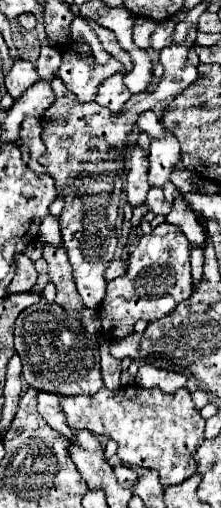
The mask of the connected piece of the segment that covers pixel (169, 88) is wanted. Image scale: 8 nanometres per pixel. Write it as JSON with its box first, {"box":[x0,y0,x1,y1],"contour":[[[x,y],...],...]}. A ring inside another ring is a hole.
{"box":[40,42,198,308],"contour":[[[184,42],[182,46],[180,44],[172,44],[172,46],[168,46],[168,48],[164,48],[162,52],[160,52],[160,62],[164,64],[164,76],[162,76],[162,80],[160,80],[160,84],[156,86],[156,90],[154,92],[144,92],[144,94],[138,94],[138,96],[131,96],[130,100],[128,100],[128,110],[126,112],[120,112],[120,114],[112,114],[108,108],[104,108],[104,106],[100,106],[100,104],[96,104],[96,102],[90,102],[90,104],[82,104],[82,102],[78,102],[78,98],[72,94],[72,92],[68,92],[68,88],[64,86],[64,82],[60,82],[60,78],[54,78],[52,80],[52,90],[54,90],[54,102],[52,102],[52,106],[44,112],[44,116],[40,118],[42,120],[42,142],[46,144],[46,152],[40,156],[40,164],[44,164],[46,168],[48,168],[48,174],[54,178],[54,182],[56,182],[56,188],[58,188],[58,192],[62,192],[64,194],[64,210],[62,210],[62,214],[60,214],[60,226],[62,226],[62,240],[64,240],[64,248],[66,248],[66,252],[68,252],[68,258],[70,258],[70,264],[72,264],[72,274],[74,274],[74,282],[76,282],[76,286],[78,286],[78,292],[80,292],[80,296],[82,296],[82,300],[84,300],[84,306],[86,308],[98,308],[98,304],[104,300],[104,294],[106,294],[106,282],[104,282],[104,272],[106,272],[106,268],[110,266],[110,262],[112,262],[112,258],[114,258],[114,250],[116,250],[116,232],[110,232],[110,228],[108,226],[114,226],[114,224],[110,224],[114,218],[114,214],[118,212],[118,206],[120,206],[120,194],[122,194],[122,188],[124,188],[124,182],[122,182],[122,176],[124,176],[124,170],[126,170],[126,156],[124,156],[124,150],[126,150],[126,146],[128,146],[128,134],[132,132],[132,128],[134,128],[134,124],[136,124],[136,120],[138,120],[138,116],[142,114],[142,112],[146,112],[146,110],[153,110],[155,105],[160,102],[172,100],[174,96],[178,96],[182,90],[186,90],[190,84],[194,84],[196,82],[196,78],[198,78],[198,70],[196,70],[196,66],[192,66],[190,62],[188,62],[188,48],[190,48],[190,44],[188,42]]]}

